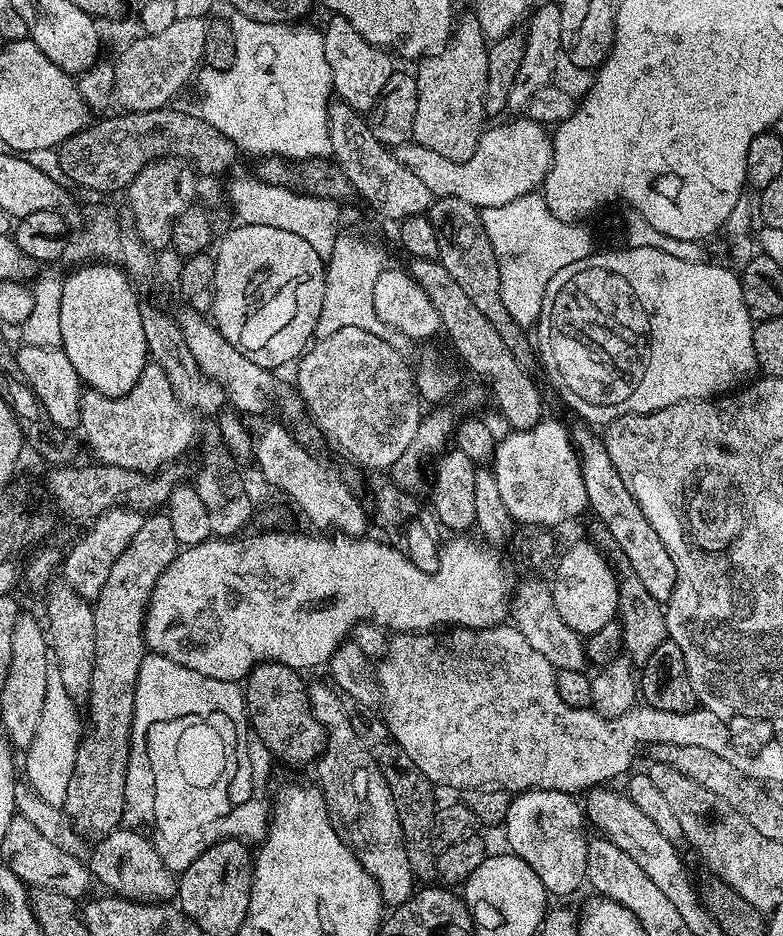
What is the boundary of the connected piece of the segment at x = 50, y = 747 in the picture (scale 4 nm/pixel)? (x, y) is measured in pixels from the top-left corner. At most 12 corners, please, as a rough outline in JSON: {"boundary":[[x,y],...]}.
{"boundary":[[49,679],[38,734],[22,772],[43,800],[63,805],[82,716]]}

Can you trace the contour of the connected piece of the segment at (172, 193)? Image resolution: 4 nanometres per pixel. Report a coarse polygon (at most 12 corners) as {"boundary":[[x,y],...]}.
{"boundary":[[183,160],[150,162],[126,189],[130,224],[150,249],[197,199]]}

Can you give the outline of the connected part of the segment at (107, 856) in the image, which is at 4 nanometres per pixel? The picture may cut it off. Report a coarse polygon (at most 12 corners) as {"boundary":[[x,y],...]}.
{"boundary":[[121,826],[86,856],[107,891],[168,902],[178,876],[155,843]]}

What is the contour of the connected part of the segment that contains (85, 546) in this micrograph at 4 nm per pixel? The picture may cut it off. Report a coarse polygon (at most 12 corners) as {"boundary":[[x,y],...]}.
{"boundary":[[112,508],[62,560],[62,578],[89,602],[145,513]]}

